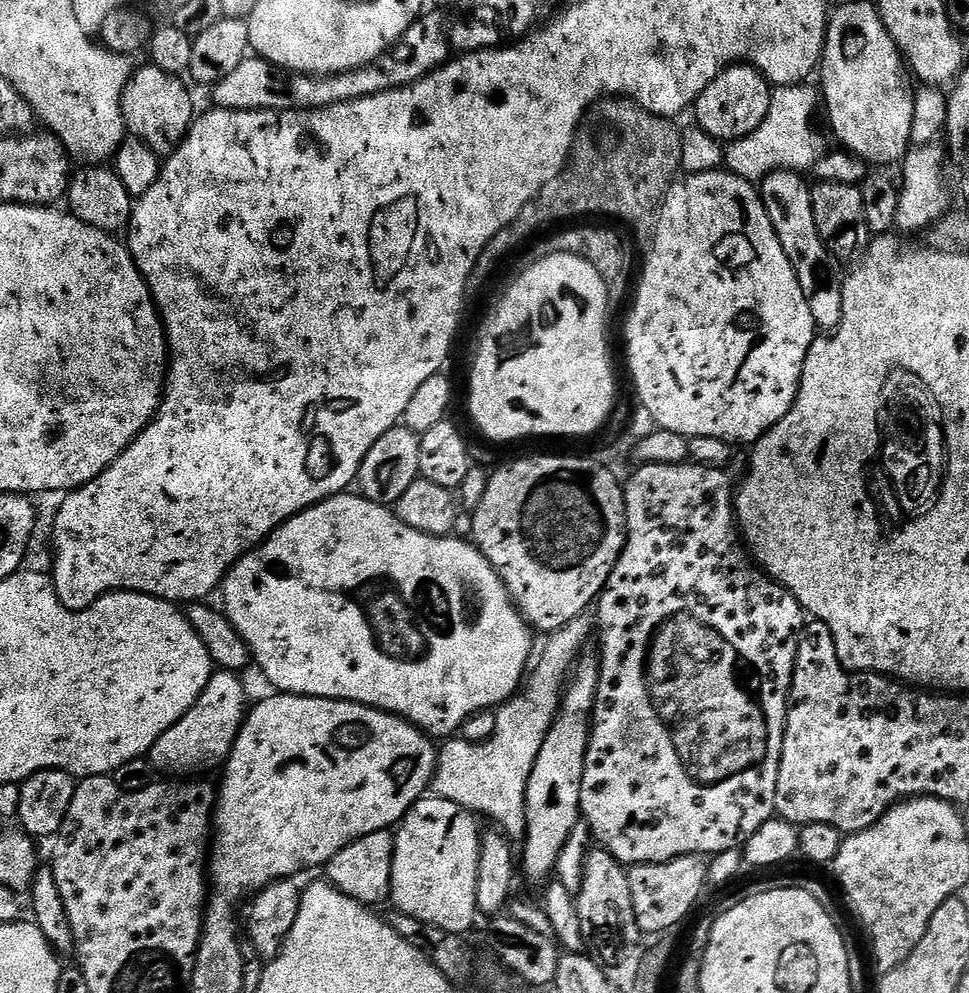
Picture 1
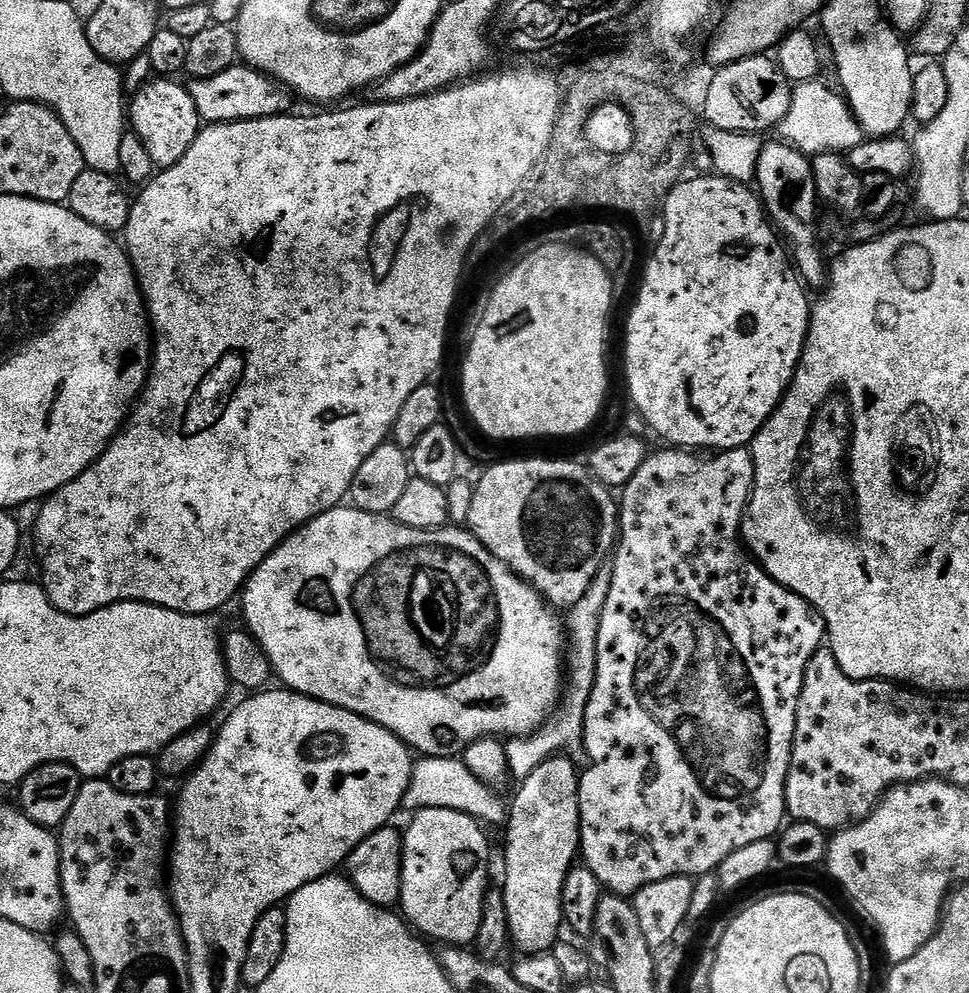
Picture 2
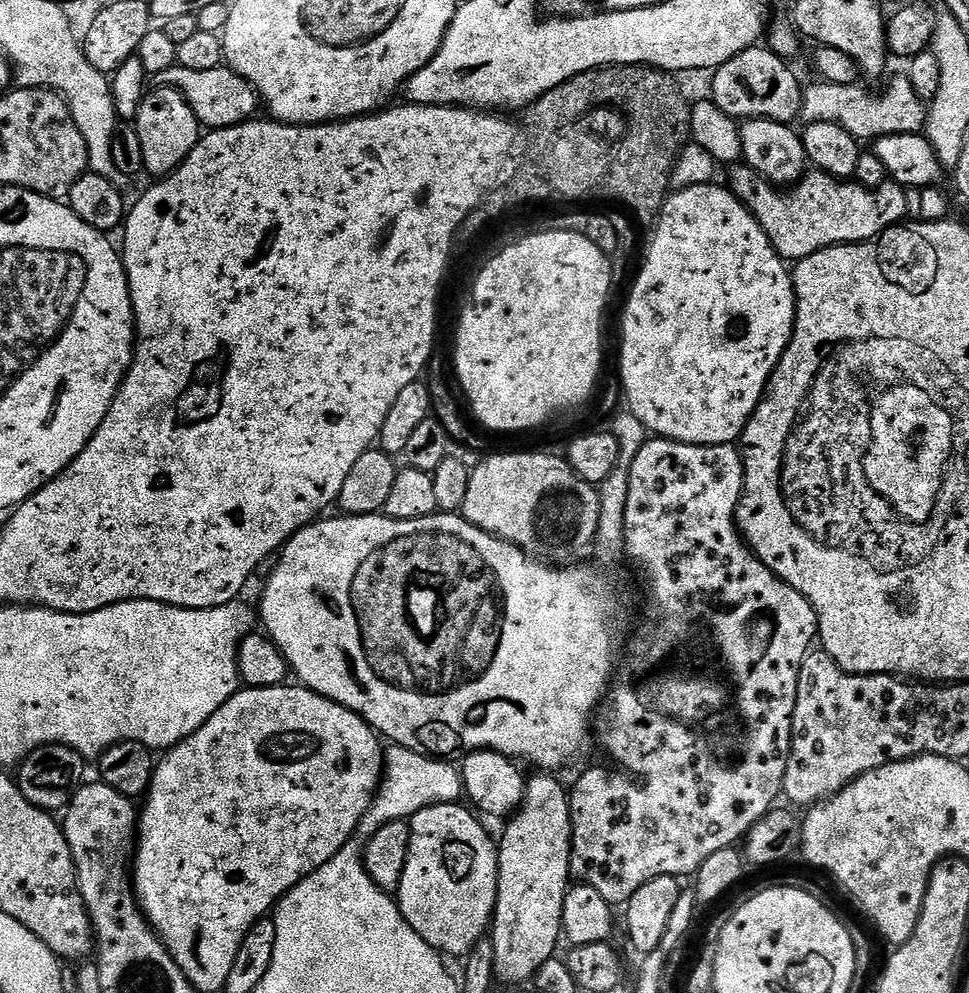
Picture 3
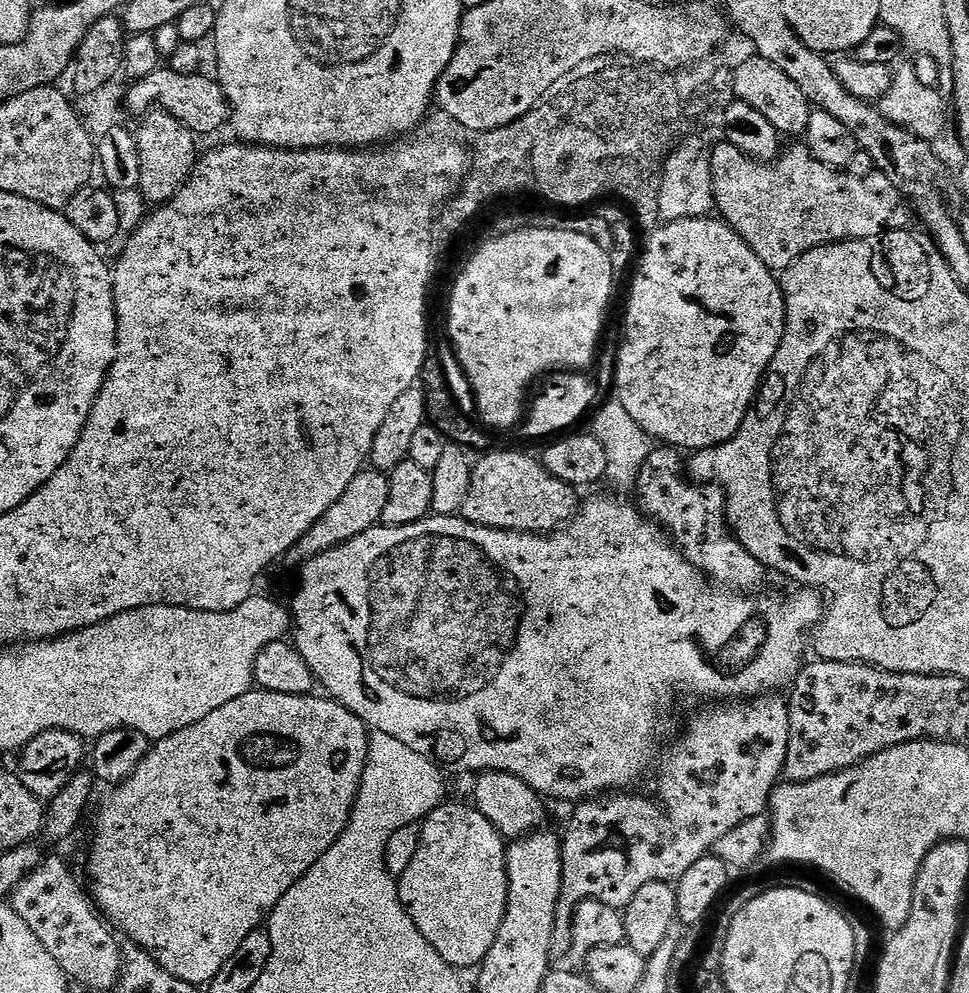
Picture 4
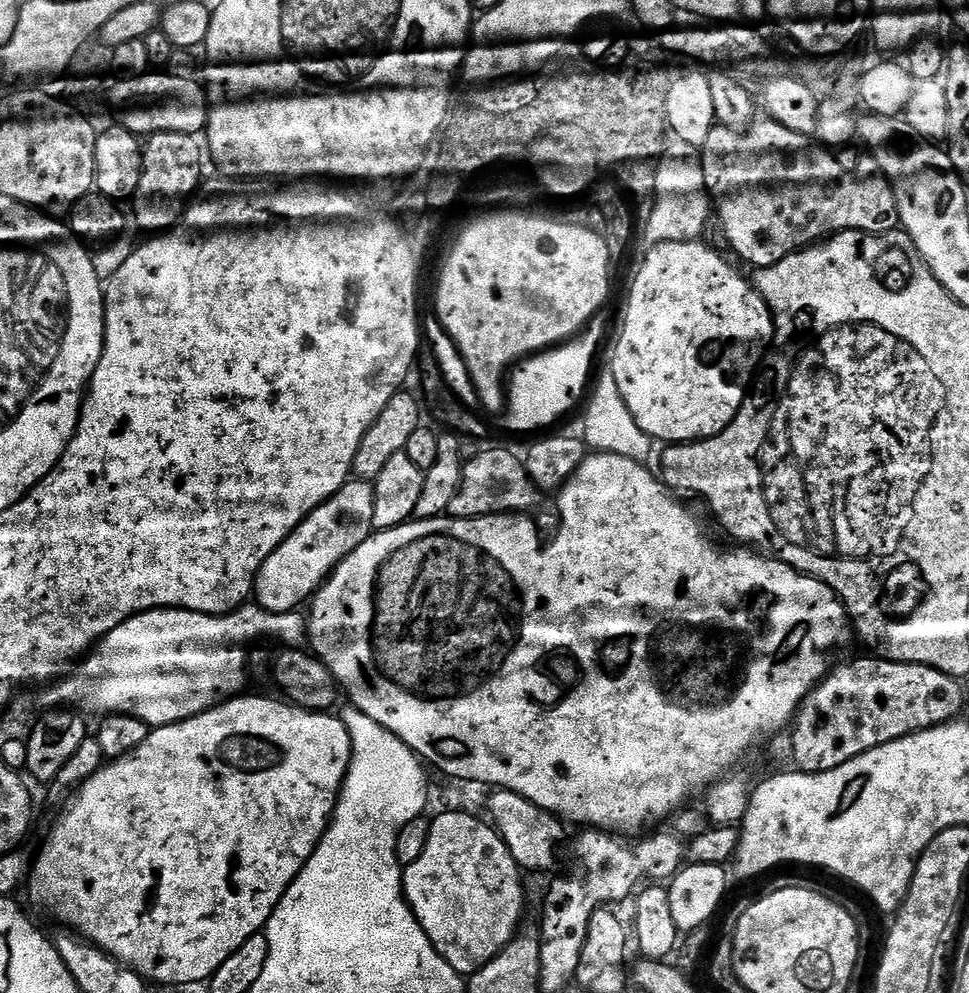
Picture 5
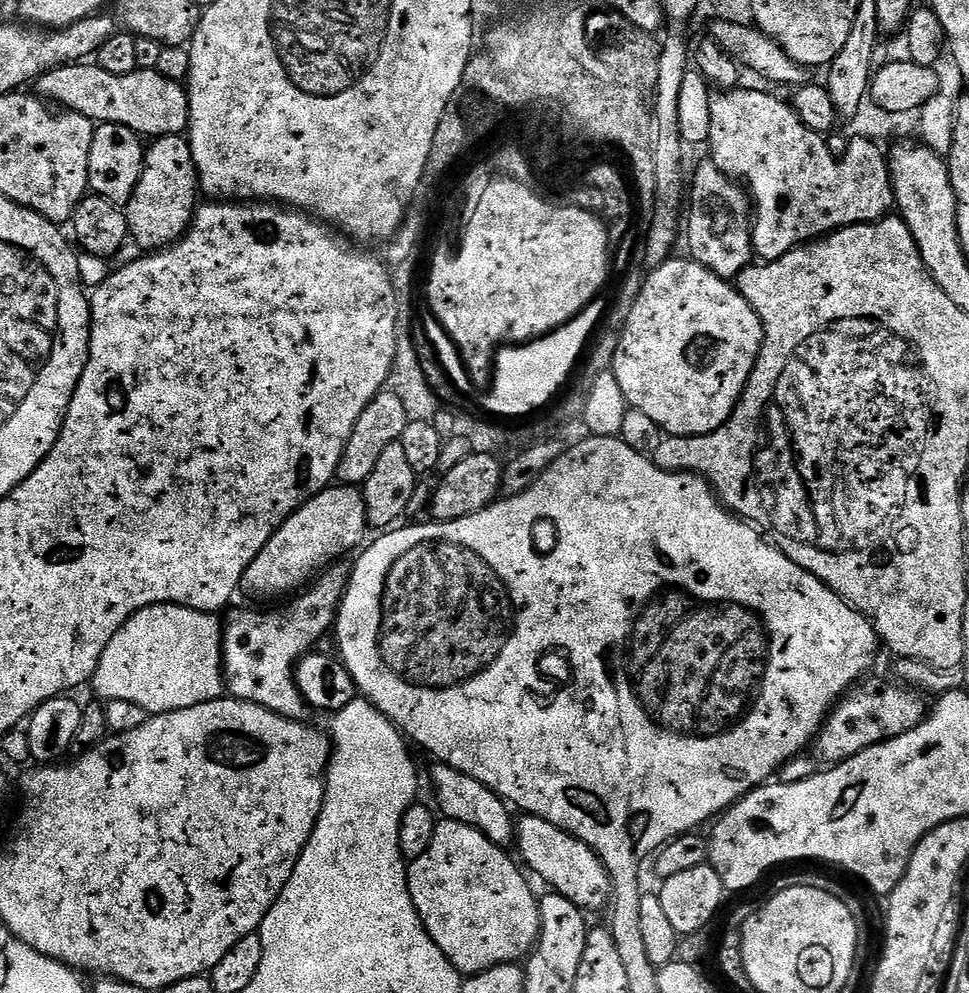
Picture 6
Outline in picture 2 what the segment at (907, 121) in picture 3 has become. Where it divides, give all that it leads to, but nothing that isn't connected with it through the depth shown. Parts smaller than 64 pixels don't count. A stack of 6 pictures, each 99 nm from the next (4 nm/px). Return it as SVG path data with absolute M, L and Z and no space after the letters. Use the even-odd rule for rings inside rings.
M819 79L797 83L792 90L792 101L786 110L786 118L778 125L779 139L790 144L805 156L821 156L824 152L846 154L862 143L860 124L852 113L851 103Z

